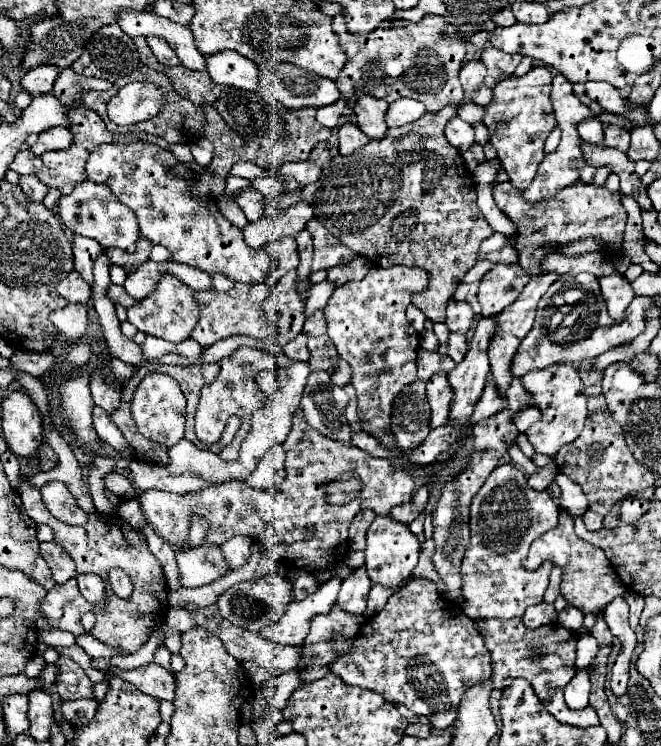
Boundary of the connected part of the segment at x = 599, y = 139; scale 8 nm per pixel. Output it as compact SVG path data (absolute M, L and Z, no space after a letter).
M594 117L594 119L584 119L578 125L578 135L580 139L594 143L594 145L604 145L604 133L602 133L602 123Z

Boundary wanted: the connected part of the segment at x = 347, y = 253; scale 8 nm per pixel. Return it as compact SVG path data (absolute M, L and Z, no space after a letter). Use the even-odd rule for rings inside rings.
M310 231L310 233L314 239L312 271L330 269L334 265L344 265L356 257L356 253L350 251L348 247L340 245L340 241L336 241L336 237L332 237L332 233L328 233L328 231Z

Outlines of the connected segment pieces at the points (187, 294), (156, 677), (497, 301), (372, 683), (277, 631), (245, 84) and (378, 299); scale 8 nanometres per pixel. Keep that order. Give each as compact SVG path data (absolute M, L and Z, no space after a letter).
M162 275L156 289L146 299L138 301L138 305L128 309L128 321L138 331L144 331L146 335L154 335L170 343L180 343L190 337L192 327L196 325L196 319L198 319L198 309L196 309L196 303L192 301L194 299L192 293L194 291L190 287L186 287L172 275Z
M150 663L146 667L134 669L134 671L120 671L120 669L112 669L112 675L120 675L124 681L130 681L132 685L136 685L136 689L140 689L144 695L156 697L158 701L166 699L166 701L174 701L174 691L176 691L176 679L170 671L162 669L156 663Z
M496 265L480 283L478 301L482 305L482 315L492 317L504 311L518 299L528 281L530 273L524 273L520 265Z
M412 579L400 591L392 593L386 607L368 619L360 635L356 637L348 655L338 657L330 671L336 673L346 685L356 685L362 689L370 689L380 693L388 703L406 705L416 715L424 715L430 719L434 729L448 729L458 711L458 703L468 687L476 683L486 683L492 675L490 651L484 647L484 639L476 629L474 621L462 613L462 607L446 601L436 583L430 579Z
M334 577L320 587L318 593L304 601L292 601L284 617L276 625L268 625L262 635L276 645L302 645L310 631L310 619L318 613L328 613L338 597L342 579Z
M236 51L216 53L204 59L206 59L206 71L214 83L230 85L230 87L246 89L246 91L256 91L258 69L250 59L236 55Z
M396 265L390 269L372 267L362 281L336 287L324 317L328 323L328 337L352 367L352 387L358 395L358 417L370 435L382 441L388 449L396 449L390 431L392 401L400 389L416 377L416 353L420 335L406 319L406 307L414 293L428 287L428 273L416 267Z

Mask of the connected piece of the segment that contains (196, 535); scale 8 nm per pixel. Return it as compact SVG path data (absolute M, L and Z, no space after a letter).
M192 517L192 529L188 535L188 543L194 547L200 545L206 537L206 531L208 531L208 521L204 521L202 517Z

